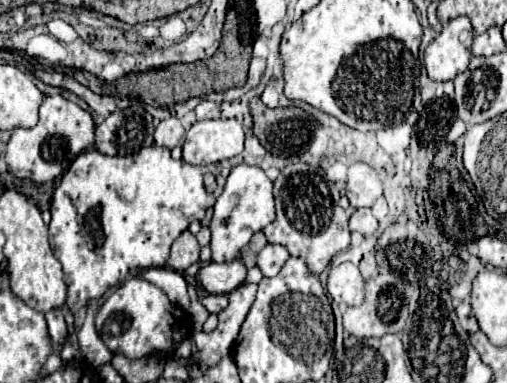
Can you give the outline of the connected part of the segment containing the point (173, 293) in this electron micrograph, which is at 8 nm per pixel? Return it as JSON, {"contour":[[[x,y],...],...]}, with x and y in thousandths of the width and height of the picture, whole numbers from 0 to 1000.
{"contour":[[[292,700],[280,715],[280,726],[300,736],[304,747],[312,747],[316,757],[323,757],[323,768],[335,778],[339,794],[347,794],[355,804],[371,804],[375,778],[367,762],[367,731],[355,710],[347,710],[339,700]]]}

